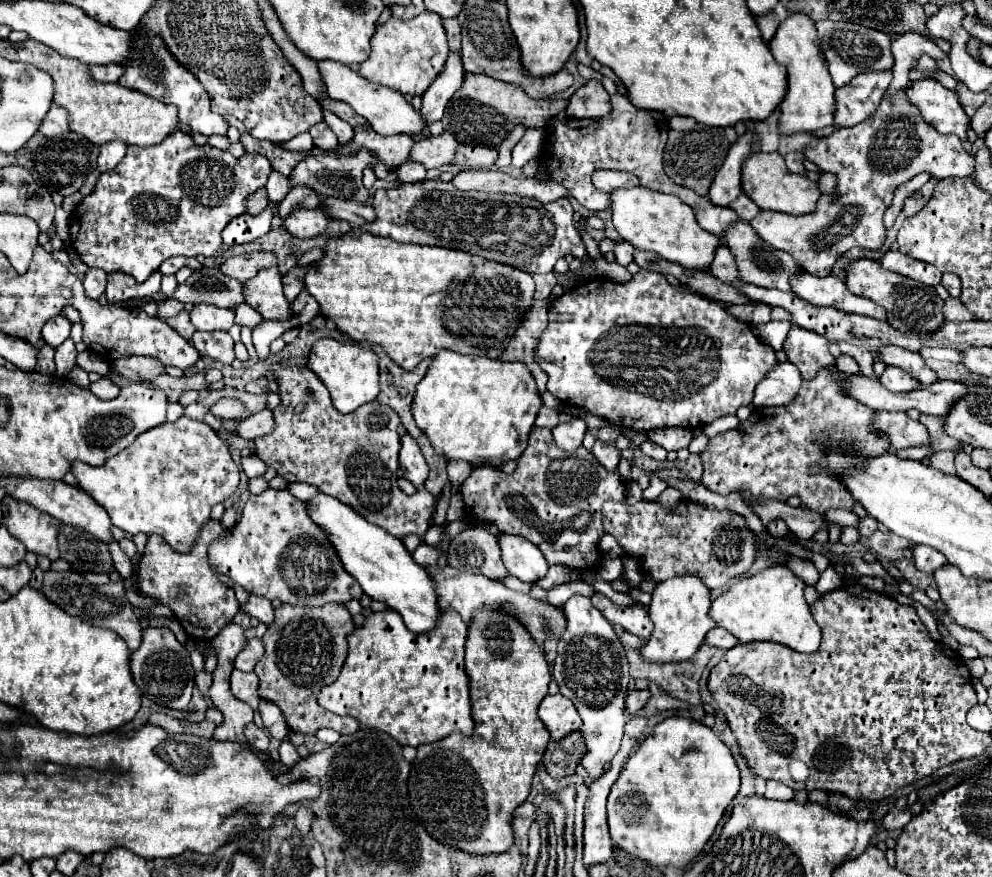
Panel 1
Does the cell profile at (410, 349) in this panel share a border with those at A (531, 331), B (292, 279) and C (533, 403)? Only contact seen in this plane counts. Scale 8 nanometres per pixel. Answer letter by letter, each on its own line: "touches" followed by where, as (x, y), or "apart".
A: touches (516, 328)
B: touches (304, 277)
C: touches (464, 354)

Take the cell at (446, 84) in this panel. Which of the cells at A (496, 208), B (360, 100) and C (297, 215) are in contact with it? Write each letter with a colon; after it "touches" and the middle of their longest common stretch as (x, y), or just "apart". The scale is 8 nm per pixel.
A: apart
B: touches (423, 116)
C: apart

